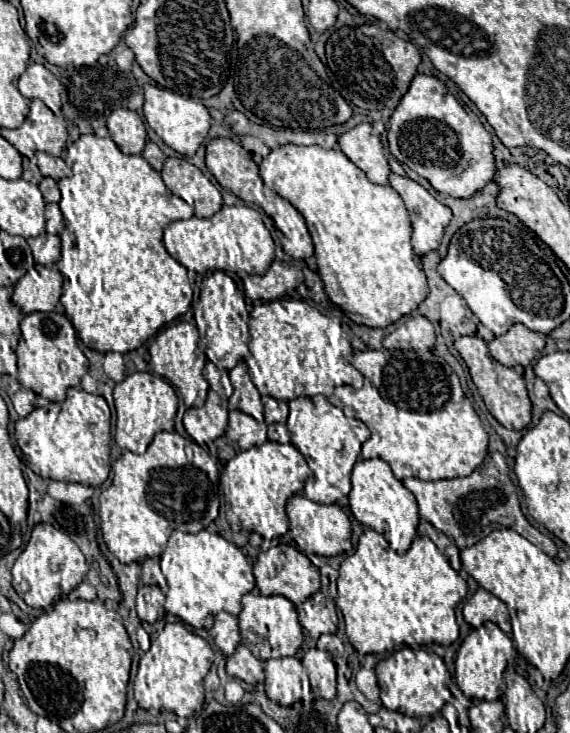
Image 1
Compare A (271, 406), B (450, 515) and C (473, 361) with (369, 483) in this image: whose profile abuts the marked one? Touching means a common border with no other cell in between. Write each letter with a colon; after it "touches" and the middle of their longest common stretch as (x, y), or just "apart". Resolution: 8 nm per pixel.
A: apart
B: touches (414, 497)
C: apart

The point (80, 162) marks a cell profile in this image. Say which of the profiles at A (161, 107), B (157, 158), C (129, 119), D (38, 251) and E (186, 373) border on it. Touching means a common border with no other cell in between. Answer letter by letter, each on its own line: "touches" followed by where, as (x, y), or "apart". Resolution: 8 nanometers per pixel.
A: apart
B: touches (149, 163)
C: touches (121, 150)
D: touches (60, 249)
E: touches (158, 332)

